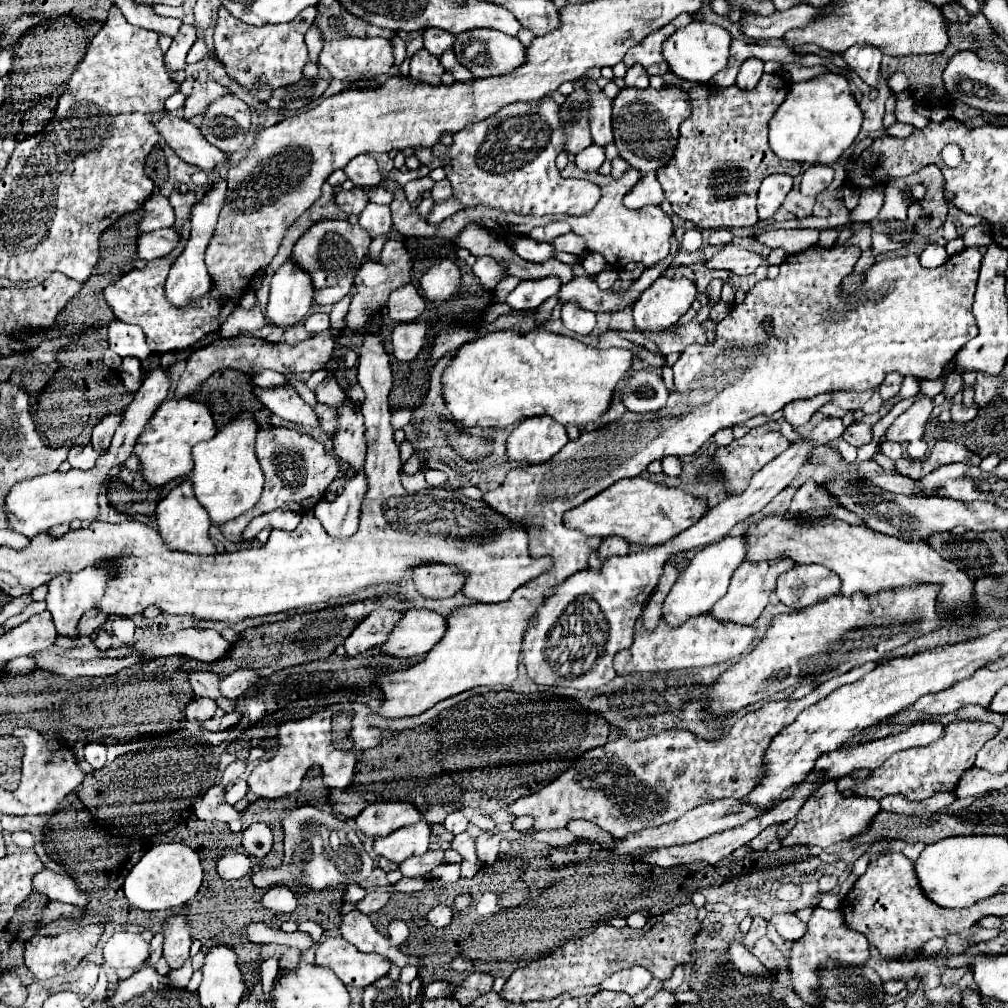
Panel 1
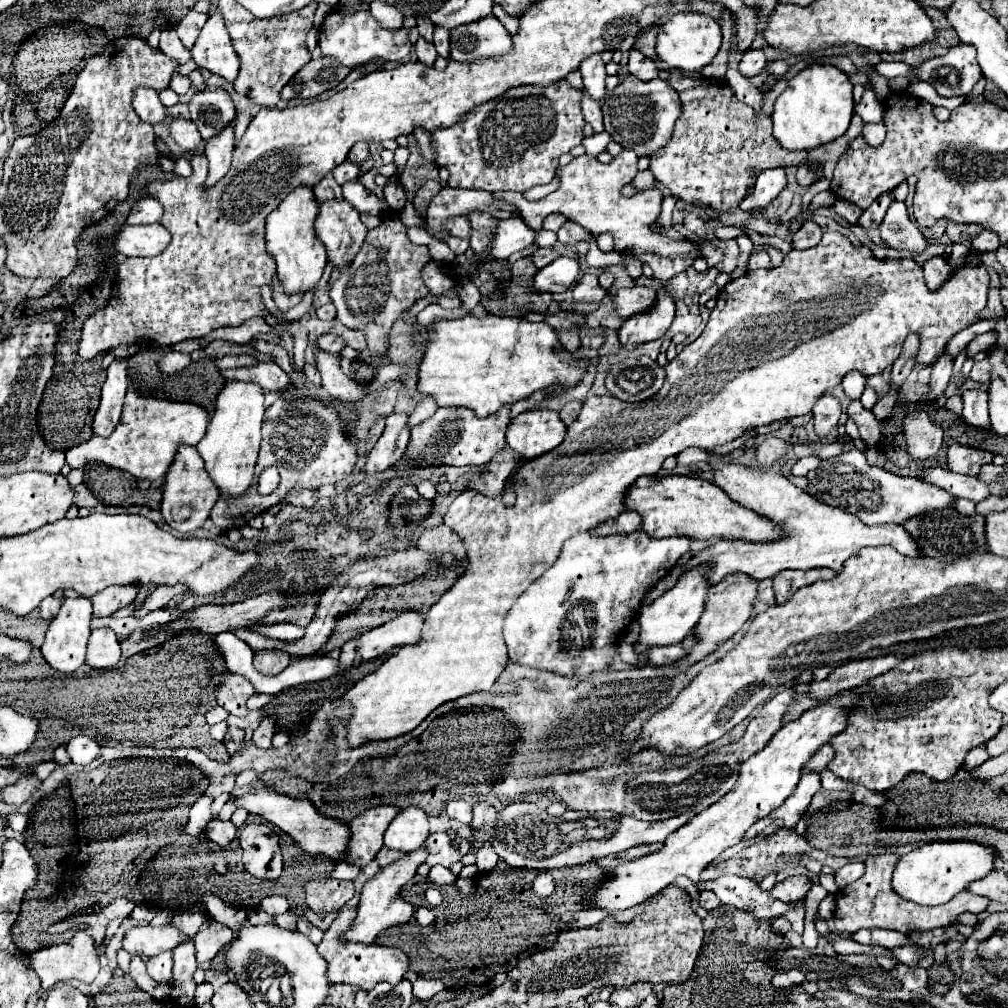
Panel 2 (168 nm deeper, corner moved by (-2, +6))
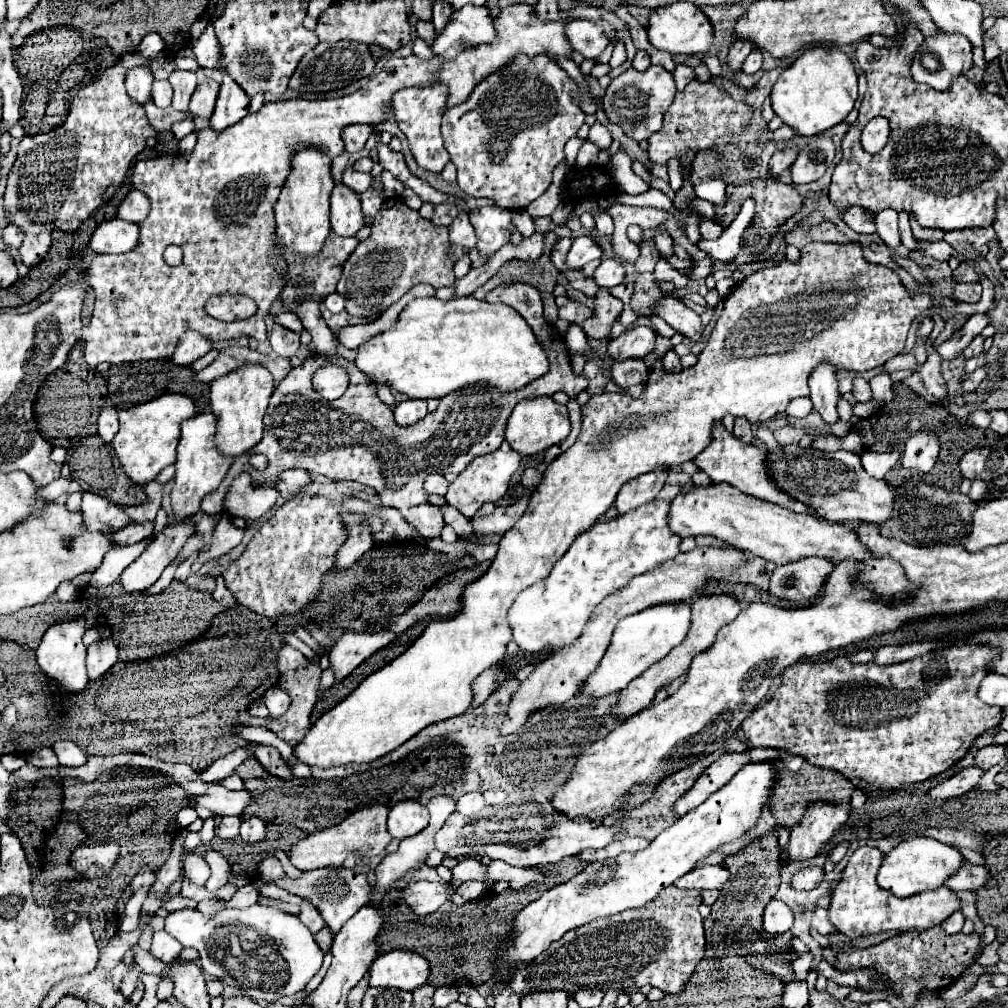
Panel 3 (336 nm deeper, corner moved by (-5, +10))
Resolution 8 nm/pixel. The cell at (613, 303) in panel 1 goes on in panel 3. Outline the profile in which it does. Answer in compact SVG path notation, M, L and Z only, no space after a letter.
M663 297L663 301L655 307L655 315L663 317L677 333L691 341L701 341L703 323L697 313L693 313L683 301L673 297Z

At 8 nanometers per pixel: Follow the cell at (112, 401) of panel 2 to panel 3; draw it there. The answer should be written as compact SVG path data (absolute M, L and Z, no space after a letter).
M105 407L97 419L97 431L103 437L105 443L111 443L115 433L119 429L119 421L117 421L117 409L115 407Z

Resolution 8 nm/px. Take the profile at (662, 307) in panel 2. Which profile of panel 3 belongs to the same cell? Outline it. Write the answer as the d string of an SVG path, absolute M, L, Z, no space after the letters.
M633 327L633 329L627 329L621 337L611 339L607 345L607 353L615 361L643 359L653 351L655 339L657 335L649 327Z

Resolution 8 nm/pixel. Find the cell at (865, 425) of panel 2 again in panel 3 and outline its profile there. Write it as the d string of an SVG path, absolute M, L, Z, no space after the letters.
M855 377L855 379L853 379L853 395L855 395L855 399L859 399L859 401L863 401L863 403L871 399L869 383L867 383L863 377Z

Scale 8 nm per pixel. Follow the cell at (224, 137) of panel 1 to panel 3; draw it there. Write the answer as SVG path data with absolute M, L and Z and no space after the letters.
M203 79L197 85L197 89L195 89L193 97L191 97L191 103L189 103L191 115L209 119L211 117L211 111L215 109L217 93L219 93L219 83L215 83L213 79Z

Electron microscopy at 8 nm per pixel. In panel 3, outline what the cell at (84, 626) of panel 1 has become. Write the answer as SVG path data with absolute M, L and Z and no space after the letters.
M181 521L167 525L155 541L121 573L121 583L127 593L139 593L151 587L163 573L163 569L177 557L185 541L195 533L193 521Z

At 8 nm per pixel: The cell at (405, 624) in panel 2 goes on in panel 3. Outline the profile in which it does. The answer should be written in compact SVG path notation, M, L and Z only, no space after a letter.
M391 631L381 633L343 633L329 653L329 663L335 673L335 683L343 681L355 667L369 659L375 651L385 647L393 639Z

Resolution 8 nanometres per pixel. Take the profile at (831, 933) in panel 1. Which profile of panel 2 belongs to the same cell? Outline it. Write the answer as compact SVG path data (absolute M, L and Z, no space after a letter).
M828 894L819 904L818 913L822 920L829 920L833 917L836 906L836 896Z

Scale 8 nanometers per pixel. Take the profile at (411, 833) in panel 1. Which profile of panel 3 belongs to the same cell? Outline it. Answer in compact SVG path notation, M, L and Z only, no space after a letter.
M409 799L391 807L387 827L389 827L389 833L401 841L423 831L427 823L429 823L427 807L421 805L419 801Z

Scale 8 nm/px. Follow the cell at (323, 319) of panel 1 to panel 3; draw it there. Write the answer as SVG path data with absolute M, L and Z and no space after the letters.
M331 293L329 297L325 297L325 307L331 311L331 313L339 313L339 311L343 311L345 309L345 299L343 299L343 295L339 295L339 293Z

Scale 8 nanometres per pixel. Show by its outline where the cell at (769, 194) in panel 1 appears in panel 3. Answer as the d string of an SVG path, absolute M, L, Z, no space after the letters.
M785 147L785 149L777 149L769 161L769 169L771 169L771 177L779 177L781 171L789 169L791 163L797 159L799 149L797 147Z

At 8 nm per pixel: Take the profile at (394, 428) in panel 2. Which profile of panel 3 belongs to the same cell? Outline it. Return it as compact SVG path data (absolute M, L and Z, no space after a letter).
M409 399L409 401L403 401L395 407L395 421L399 425L411 425L411 423L417 423L419 419L423 419L427 415L427 401L425 399Z

